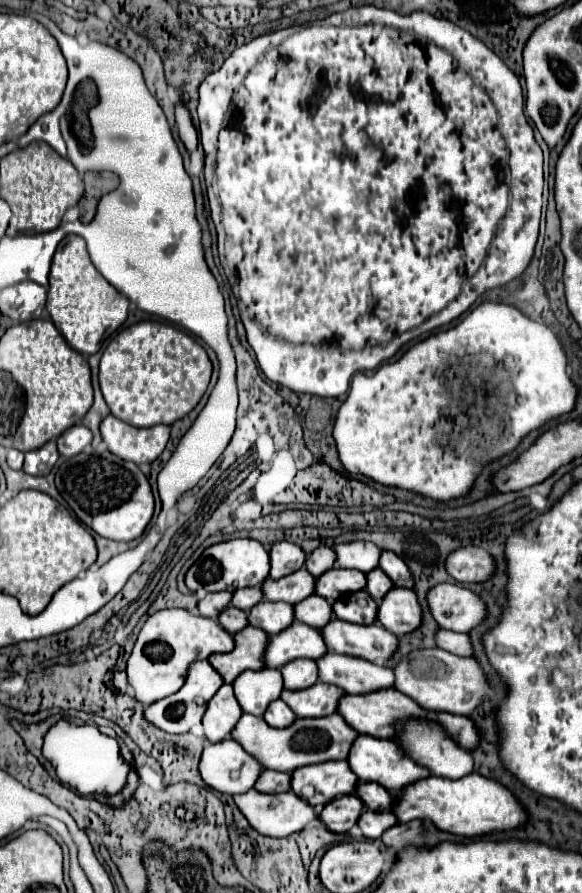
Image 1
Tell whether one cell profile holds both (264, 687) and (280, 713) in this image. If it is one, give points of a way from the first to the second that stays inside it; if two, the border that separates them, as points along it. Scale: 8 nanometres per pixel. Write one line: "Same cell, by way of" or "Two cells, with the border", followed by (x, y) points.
Two cells, with the border (263, 717), (266, 708), (269, 708), (269, 705), (273, 703), (274, 700), (280, 698)

